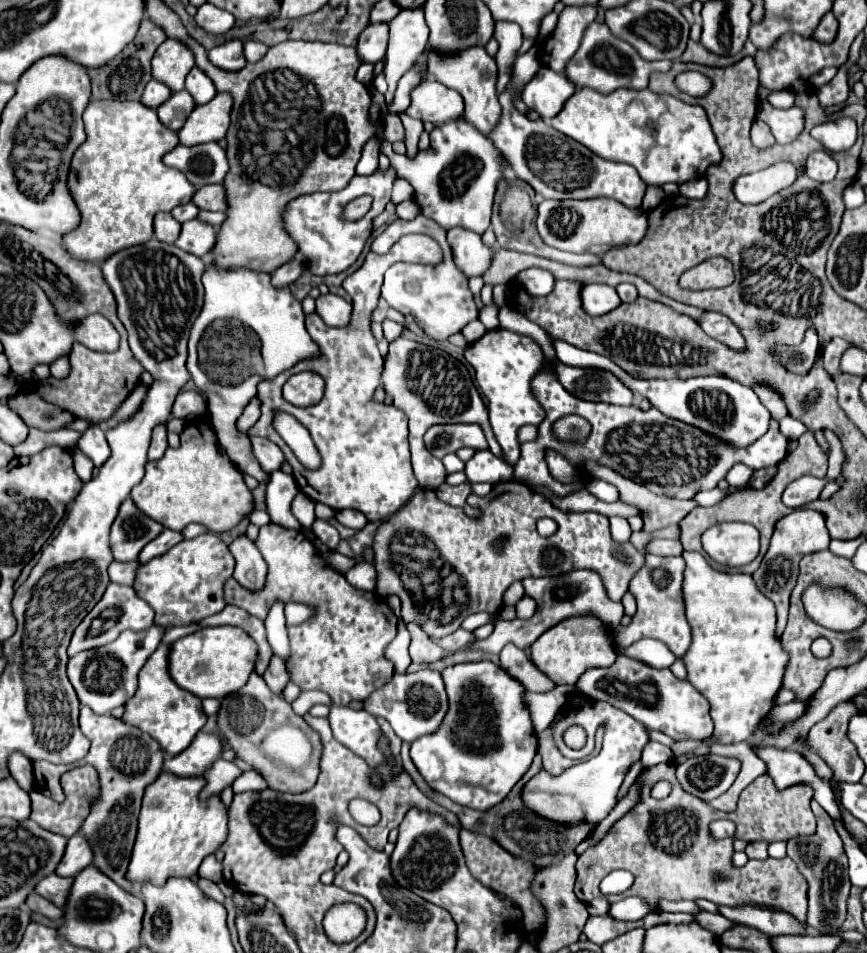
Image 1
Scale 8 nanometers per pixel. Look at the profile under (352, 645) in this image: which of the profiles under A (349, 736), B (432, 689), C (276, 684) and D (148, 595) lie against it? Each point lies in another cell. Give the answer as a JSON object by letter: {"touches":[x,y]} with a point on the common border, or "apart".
{"A":{"touches":[340,705]},"B":{"touches":[379,688]},"C":{"touches":[287,670]},"D":{"touches":[223,589]}}

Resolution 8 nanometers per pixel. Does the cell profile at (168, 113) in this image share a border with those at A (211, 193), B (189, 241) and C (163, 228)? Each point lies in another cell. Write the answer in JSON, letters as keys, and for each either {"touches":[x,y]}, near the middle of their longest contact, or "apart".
{"A":"apart","B":"apart","C":"apart"}

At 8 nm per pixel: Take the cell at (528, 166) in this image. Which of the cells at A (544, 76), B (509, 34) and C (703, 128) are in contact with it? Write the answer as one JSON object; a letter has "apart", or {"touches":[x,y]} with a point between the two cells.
{"A":{"touches":[531,78]},"B":{"touches":[511,75]},"C":{"touches":[597,154]}}

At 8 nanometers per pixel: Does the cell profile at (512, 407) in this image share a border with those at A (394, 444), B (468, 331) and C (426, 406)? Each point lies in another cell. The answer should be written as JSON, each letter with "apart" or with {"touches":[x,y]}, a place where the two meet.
{"A":"apart","B":{"touches":[478,339]},"C":{"touches":[488,418]}}

